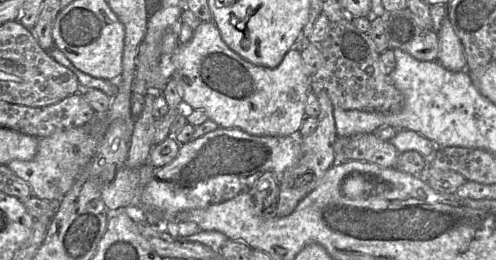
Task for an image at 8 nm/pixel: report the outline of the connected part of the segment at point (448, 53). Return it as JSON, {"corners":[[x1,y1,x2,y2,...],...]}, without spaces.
{"corners":[[447,16,443,19,437,35,439,39,437,61,450,71,464,71,467,66,464,49]]}

